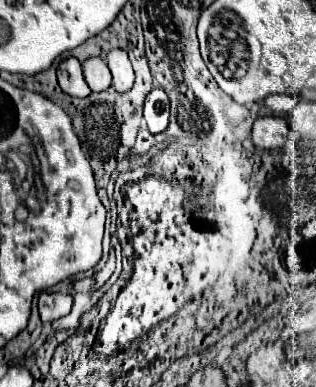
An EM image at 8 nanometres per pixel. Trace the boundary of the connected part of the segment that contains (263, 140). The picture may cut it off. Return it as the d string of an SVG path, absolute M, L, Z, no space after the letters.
M276 116L256 118L252 128L252 142L256 148L262 148L262 150L282 148L286 144L288 130L290 126L284 118L276 118Z

